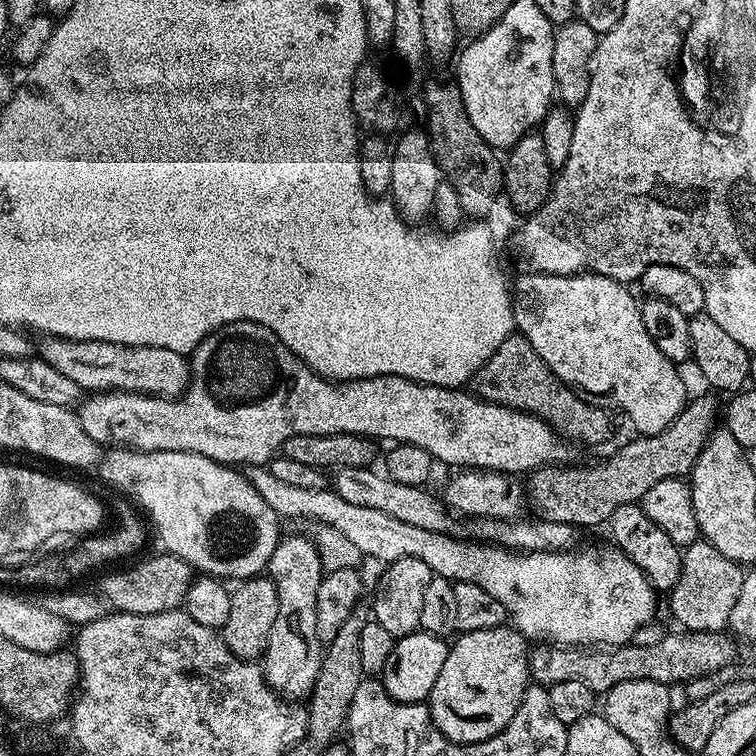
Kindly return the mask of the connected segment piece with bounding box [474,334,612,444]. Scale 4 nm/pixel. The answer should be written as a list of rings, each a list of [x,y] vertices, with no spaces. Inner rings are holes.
[[[519,334],[508,336],[506,342],[502,342],[502,346],[494,350],[492,357],[476,373],[475,384],[475,395],[481,400],[489,400],[491,404],[505,404],[506,407],[519,412],[529,412],[532,416],[537,416],[539,420],[550,425],[556,431],[557,436],[569,442],[581,440],[584,444],[600,444],[612,436],[612,420],[608,417],[609,409],[581,396],[570,385],[562,383],[554,374],[554,370],[550,370],[550,366],[542,362],[538,350],[534,350],[534,346],[530,346],[530,342],[526,342],[526,338]]]

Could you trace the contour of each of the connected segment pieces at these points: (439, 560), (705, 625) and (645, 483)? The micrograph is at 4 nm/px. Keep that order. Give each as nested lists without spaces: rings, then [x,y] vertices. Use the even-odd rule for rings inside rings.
[[[252,466],[246,472],[248,481],[254,486],[254,490],[258,490],[258,494],[262,494],[262,502],[266,502],[266,506],[270,506],[270,510],[274,510],[277,516],[281,518],[304,518],[310,520],[318,520],[319,525],[328,525],[336,531],[340,531],[358,548],[360,553],[372,560],[384,560],[385,565],[393,564],[398,558],[409,556],[410,558],[422,558],[422,562],[426,562],[426,566],[430,566],[430,570],[437,576],[445,576],[447,580],[453,582],[457,580],[469,580],[478,586],[482,586],[482,590],[486,590],[486,594],[490,594],[498,602],[502,602],[502,606],[506,606],[511,623],[517,632],[520,632],[532,642],[547,642],[549,644],[558,644],[561,646],[619,646],[627,644],[633,639],[632,636],[639,630],[643,624],[648,624],[656,616],[656,599],[658,593],[652,587],[650,581],[642,574],[642,570],[632,560],[629,560],[619,548],[615,546],[607,546],[608,548],[600,548],[595,552],[592,548],[573,547],[571,550],[549,550],[546,552],[526,552],[523,550],[509,550],[503,546],[493,546],[488,542],[472,542],[474,544],[463,544],[460,540],[450,539],[441,532],[431,532],[430,530],[422,530],[422,526],[410,526],[410,522],[398,522],[398,518],[390,518],[390,514],[382,514],[382,510],[370,510],[366,506],[354,506],[351,502],[346,502],[337,492],[329,490],[327,487],[318,490],[301,490],[299,486],[289,486],[287,482],[281,482],[280,479],[274,478],[271,467],[268,466]]]
[[[701,538],[687,545],[682,552],[682,574],[667,597],[668,604],[672,607],[672,616],[681,624],[681,629],[690,632],[724,632],[730,612],[734,610],[734,602],[738,602],[744,574],[745,569],[737,561],[726,558],[707,540]]]
[[[715,395],[712,396],[696,396],[693,400],[691,397],[678,418],[674,418],[664,432],[637,435],[636,440],[622,445],[617,452],[610,453],[593,468],[568,468],[572,466],[558,464],[537,468],[527,477],[527,503],[536,507],[535,515],[539,519],[570,524],[576,530],[607,525],[610,514],[614,514],[618,506],[637,503],[646,490],[654,486],[654,482],[662,482],[666,478],[684,478],[691,473],[698,454],[718,427],[722,404],[715,400]]]

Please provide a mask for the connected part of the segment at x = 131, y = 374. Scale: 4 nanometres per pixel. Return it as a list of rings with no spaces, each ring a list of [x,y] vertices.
[[[48,338],[43,342],[45,344],[38,348],[39,355],[54,366],[54,370],[66,374],[66,378],[74,378],[81,390],[141,392],[143,396],[179,398],[190,383],[189,357],[162,346],[126,346],[114,342],[59,338]]]

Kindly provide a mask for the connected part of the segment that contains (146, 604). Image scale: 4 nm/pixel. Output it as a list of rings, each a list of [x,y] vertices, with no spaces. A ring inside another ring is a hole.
[[[171,554],[159,555],[124,566],[129,566],[129,568],[121,567],[119,570],[107,573],[109,576],[101,582],[98,592],[106,601],[109,609],[141,616],[142,614],[174,612],[183,605],[188,587],[192,585],[194,579],[194,569],[182,558]],[[140,562],[141,564],[136,564]],[[120,570],[121,572],[116,572]]]

